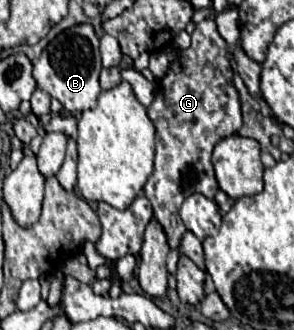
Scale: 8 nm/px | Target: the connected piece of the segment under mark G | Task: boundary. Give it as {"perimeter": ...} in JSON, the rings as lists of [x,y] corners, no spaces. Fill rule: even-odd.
{"perimeter":[[[205,18],[203,22],[199,22],[195,26],[195,30],[191,32],[191,46],[187,50],[177,52],[167,74],[159,82],[159,92],[155,94],[153,104],[147,108],[147,114],[153,120],[157,134],[155,134],[155,170],[149,176],[143,190],[153,206],[153,216],[163,224],[163,228],[167,232],[169,246],[179,248],[179,240],[187,230],[179,216],[179,208],[181,208],[185,196],[191,196],[193,192],[201,192],[207,198],[213,198],[217,194],[219,184],[217,184],[213,162],[211,162],[213,148],[221,138],[237,134],[243,124],[239,94],[233,86],[233,70],[231,70],[231,62],[229,62],[227,42],[219,36],[217,24],[213,18]]]}

